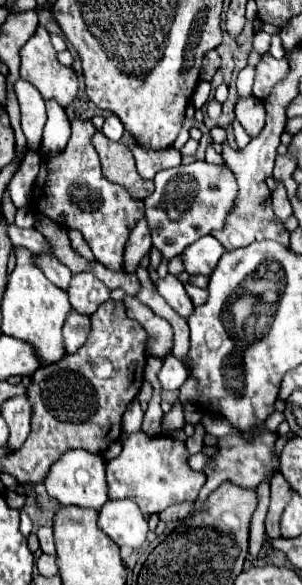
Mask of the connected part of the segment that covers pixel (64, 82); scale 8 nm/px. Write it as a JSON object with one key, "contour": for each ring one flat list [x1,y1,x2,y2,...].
{"contour":[[39,25,35,35,21,49,21,77,27,79,31,85,35,85,37,91,43,95,43,99,55,99,61,107,67,107,77,97,79,91,79,79,75,69,59,63,57,53,49,39,49,31,43,25]]}

